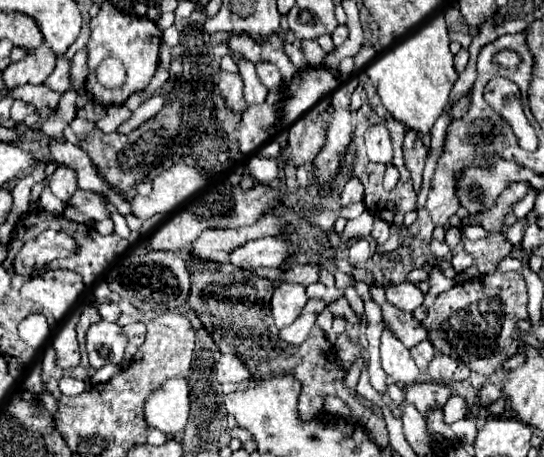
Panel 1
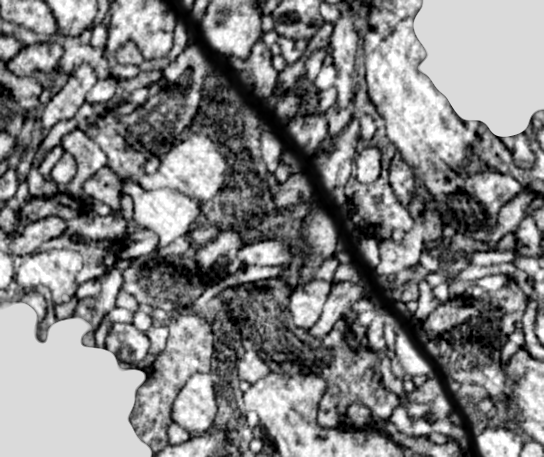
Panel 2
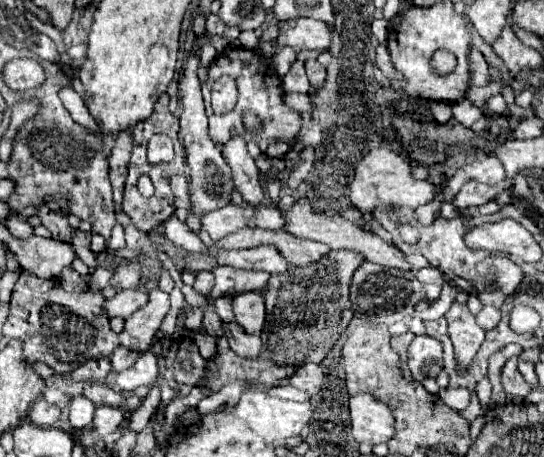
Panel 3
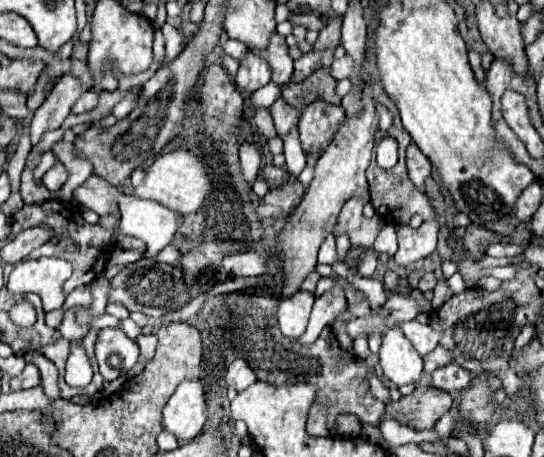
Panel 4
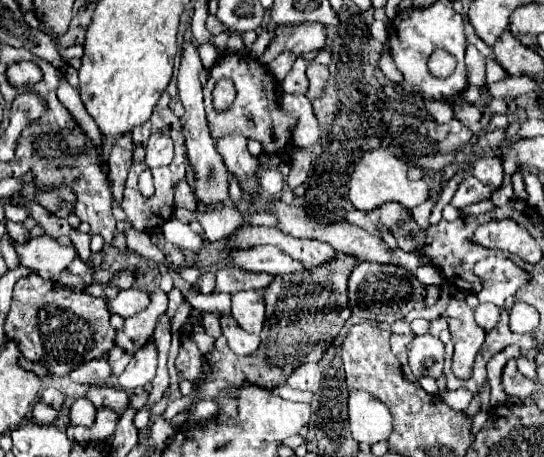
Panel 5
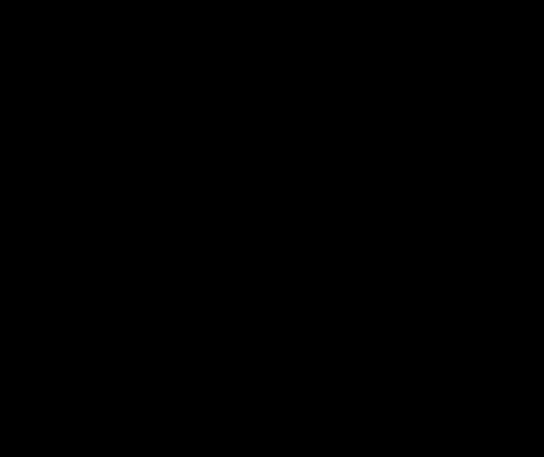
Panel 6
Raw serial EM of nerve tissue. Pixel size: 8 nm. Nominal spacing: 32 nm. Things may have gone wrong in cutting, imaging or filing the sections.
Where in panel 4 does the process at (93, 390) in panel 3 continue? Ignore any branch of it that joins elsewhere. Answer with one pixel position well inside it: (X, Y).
(427, 405)

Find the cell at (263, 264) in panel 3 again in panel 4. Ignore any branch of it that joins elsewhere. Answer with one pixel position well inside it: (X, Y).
(246, 265)

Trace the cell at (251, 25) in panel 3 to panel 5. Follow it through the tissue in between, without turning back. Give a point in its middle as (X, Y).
(238, 10)

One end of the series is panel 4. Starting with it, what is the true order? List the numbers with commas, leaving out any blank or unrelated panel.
4, 2, 1, 5, 3

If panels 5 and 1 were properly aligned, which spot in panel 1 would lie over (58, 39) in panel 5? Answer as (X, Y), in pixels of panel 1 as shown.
(470, 24)

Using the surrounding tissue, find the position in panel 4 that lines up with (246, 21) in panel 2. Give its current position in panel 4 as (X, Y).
(261, 11)

